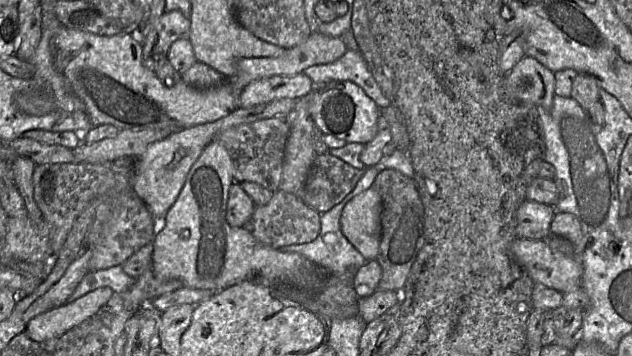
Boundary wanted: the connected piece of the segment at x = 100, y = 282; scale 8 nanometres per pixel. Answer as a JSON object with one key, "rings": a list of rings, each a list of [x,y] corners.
{"rings":[[[121,265],[103,270],[88,271],[68,298],[72,302],[83,295],[101,287],[110,287],[114,292],[124,292],[136,281],[127,275]]]}

